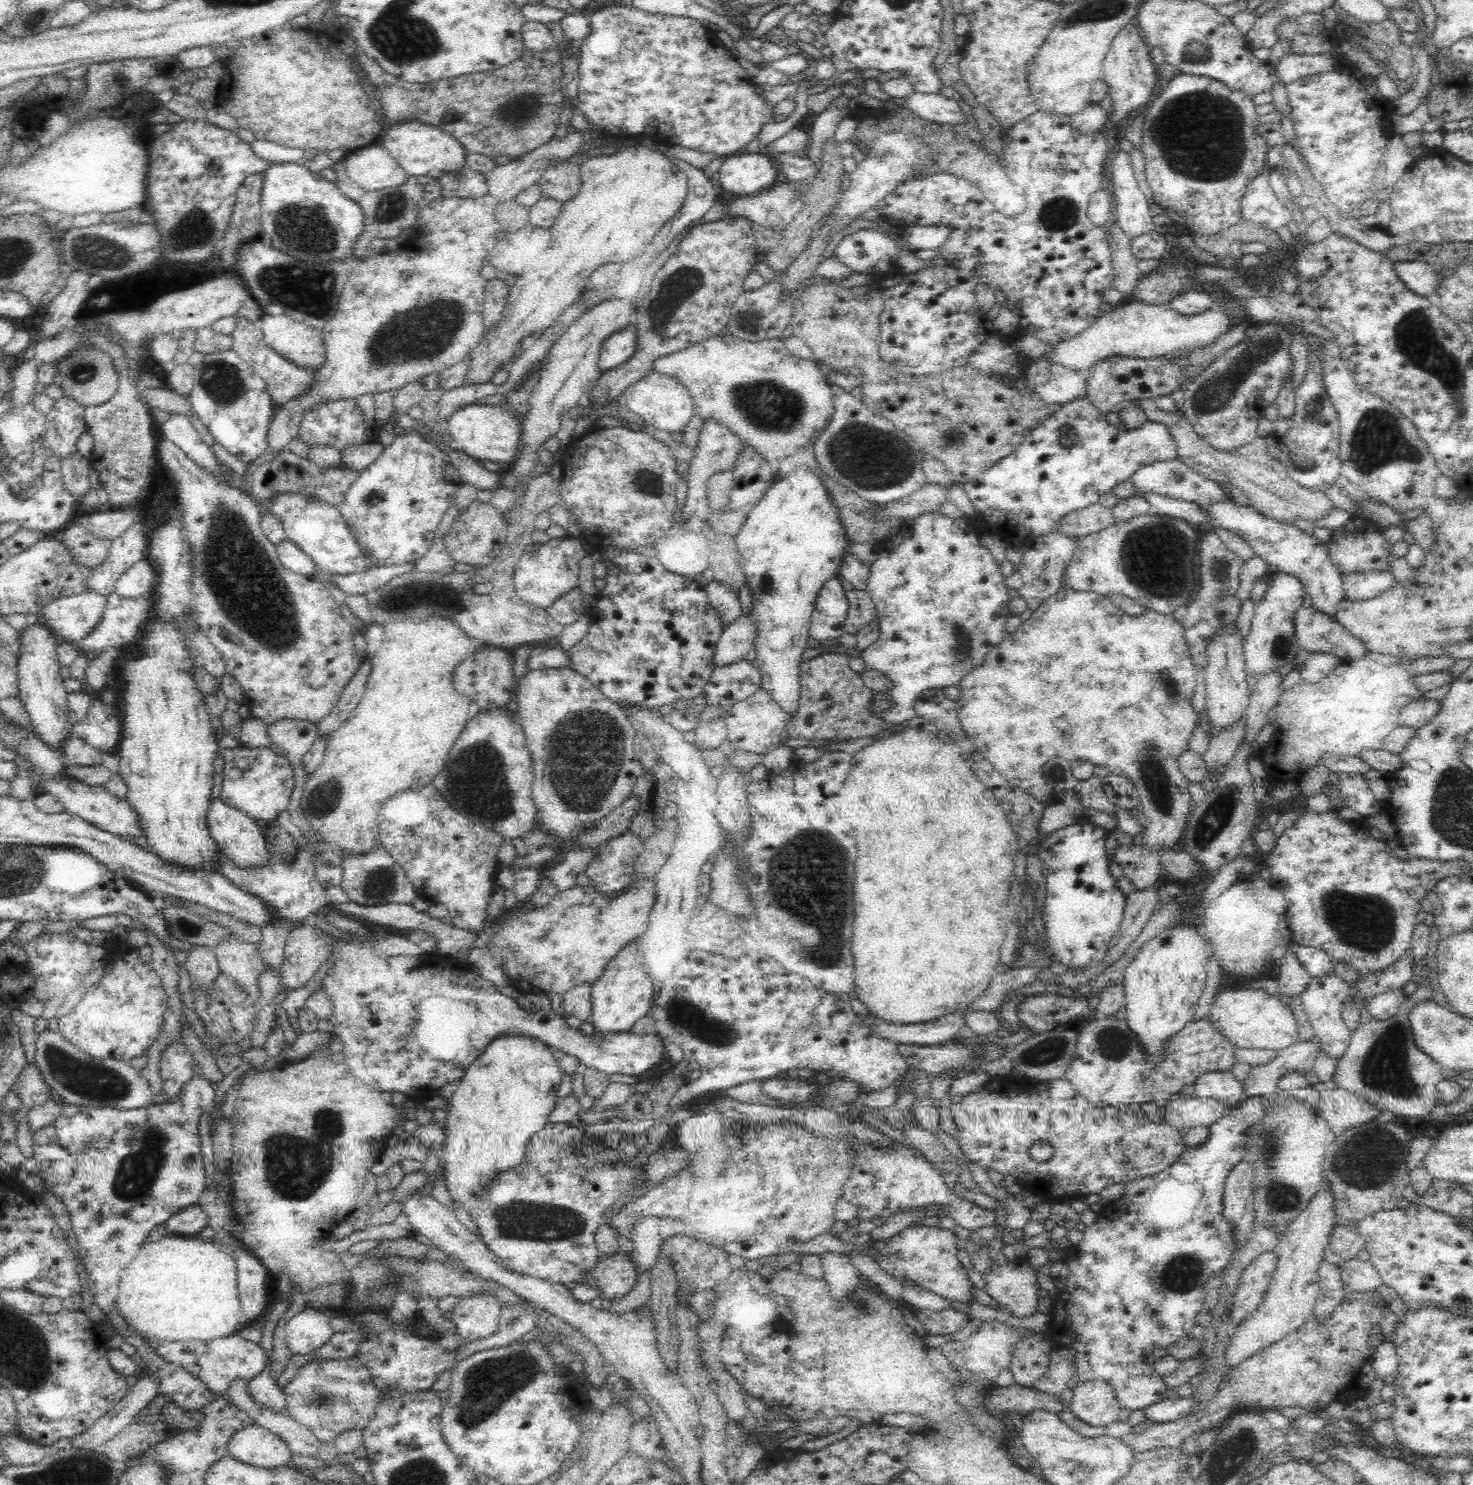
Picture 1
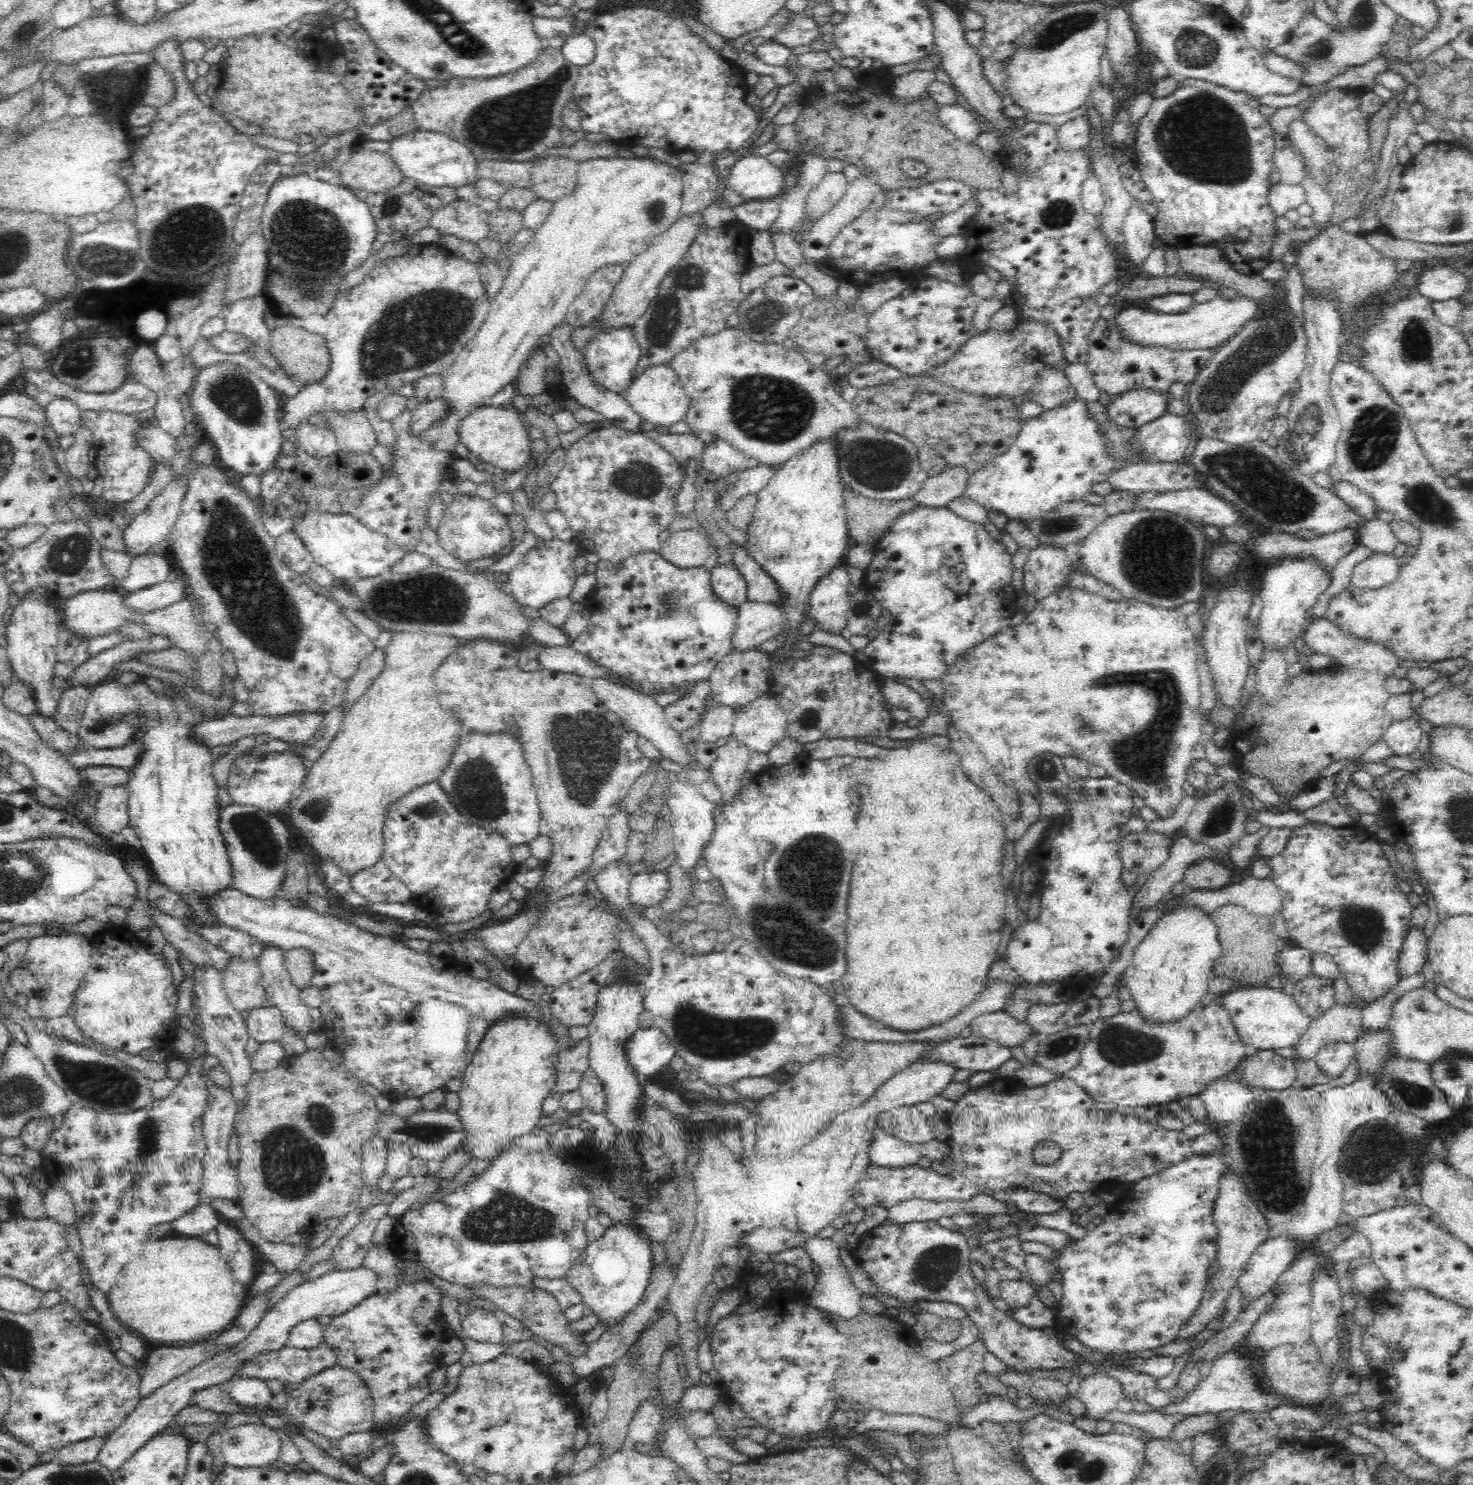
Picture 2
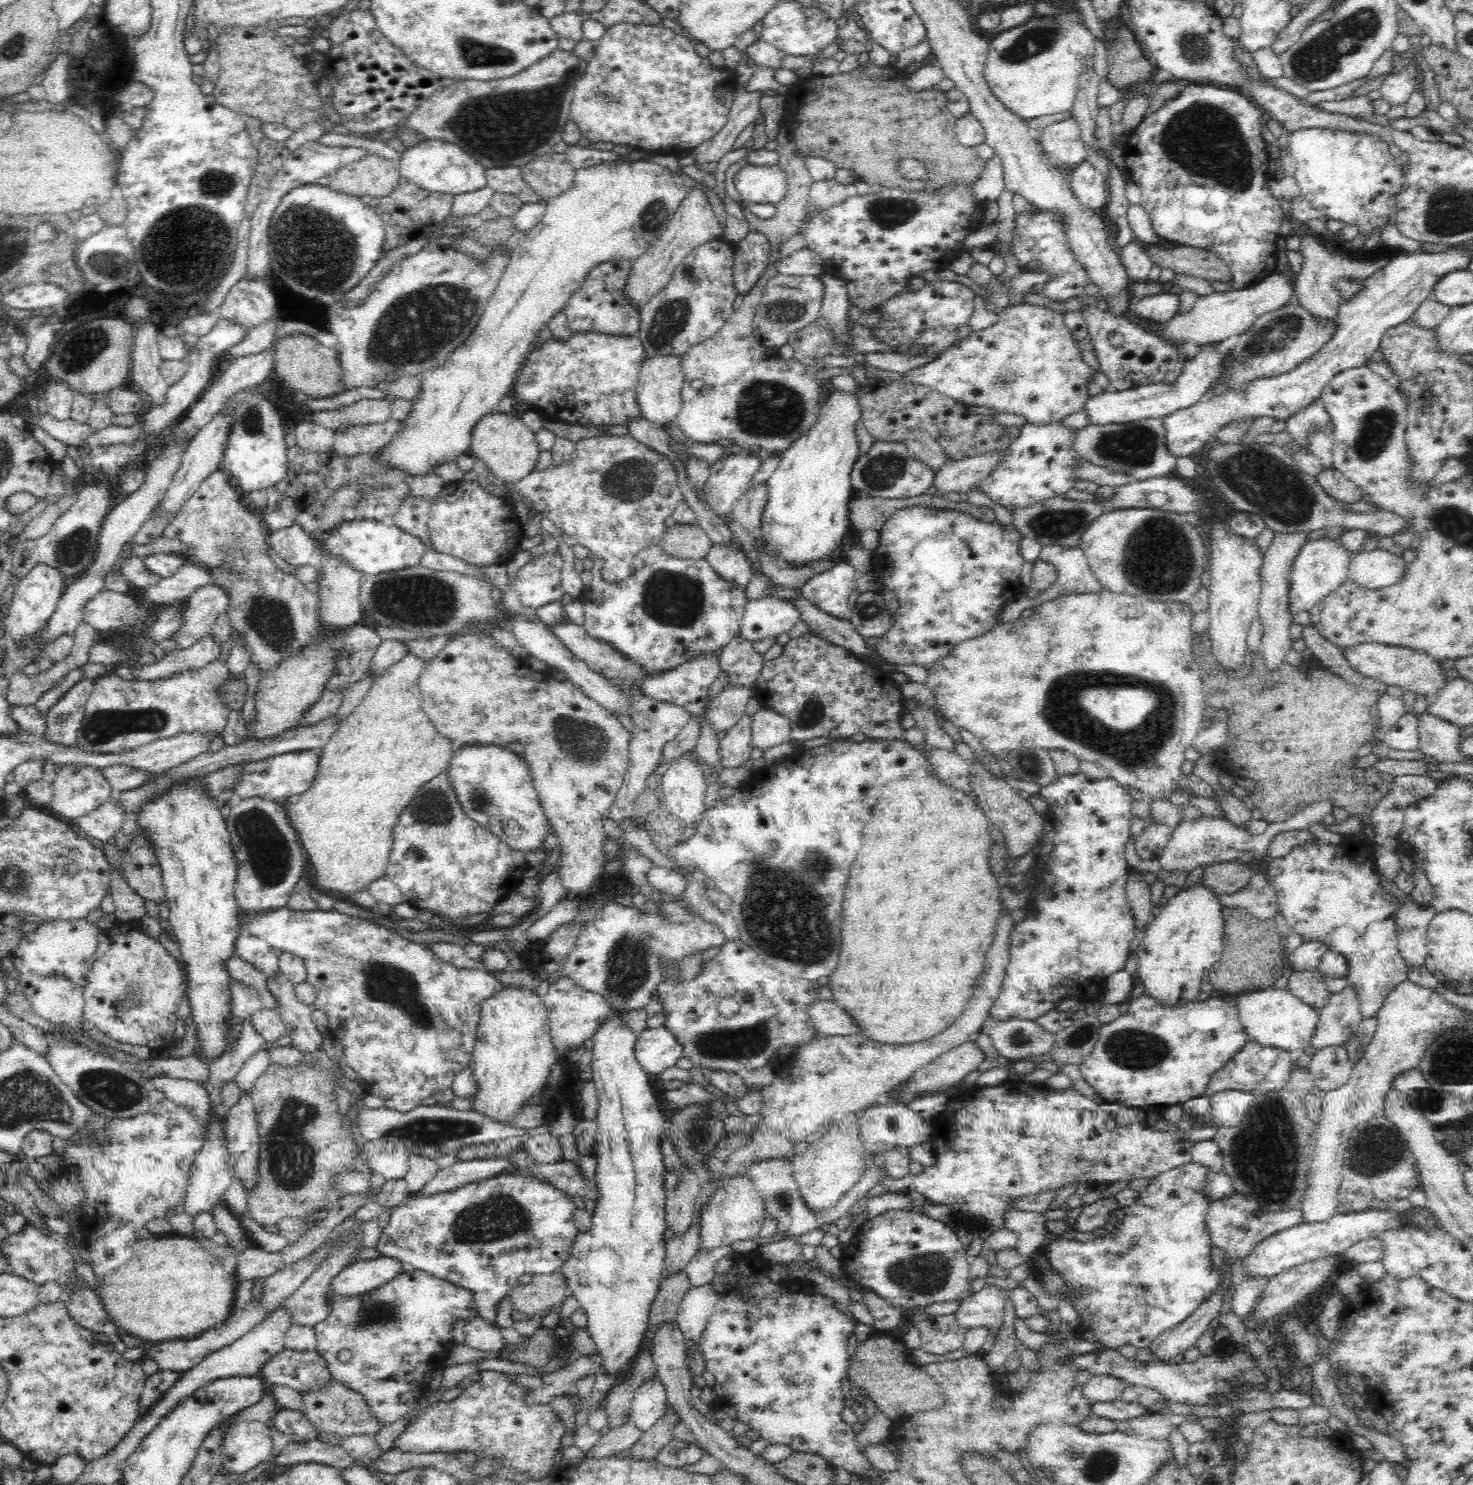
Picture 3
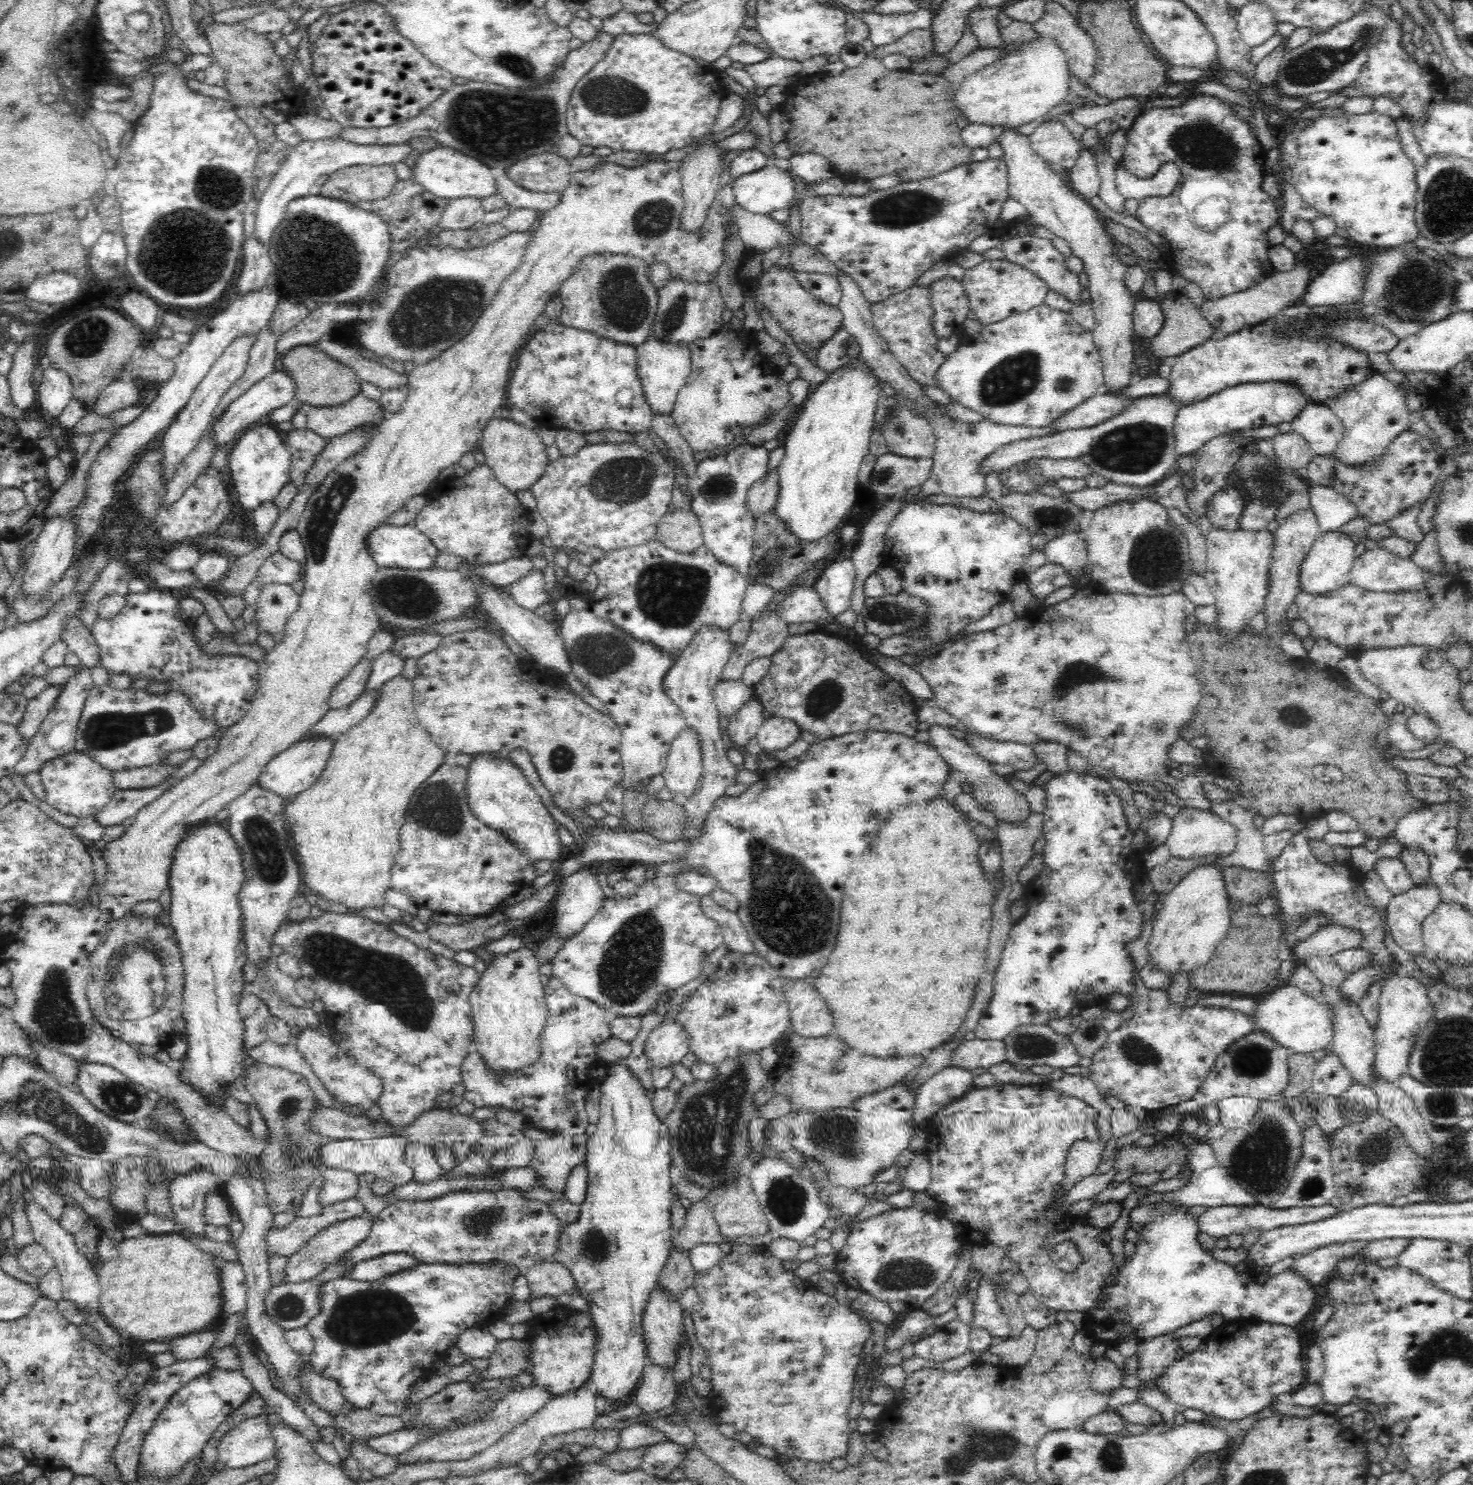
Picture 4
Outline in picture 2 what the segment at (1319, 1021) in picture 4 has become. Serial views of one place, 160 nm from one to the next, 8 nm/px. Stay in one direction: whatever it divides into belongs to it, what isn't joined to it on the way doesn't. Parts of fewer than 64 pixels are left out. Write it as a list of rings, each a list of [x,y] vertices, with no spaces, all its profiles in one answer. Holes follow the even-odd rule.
[[[1248,988],[1226,994],[1220,1005],[1230,1015],[1230,1021],[1244,1045],[1252,1045],[1260,1051],[1293,1048],[1307,1032],[1311,1020],[1292,996],[1274,988]]]

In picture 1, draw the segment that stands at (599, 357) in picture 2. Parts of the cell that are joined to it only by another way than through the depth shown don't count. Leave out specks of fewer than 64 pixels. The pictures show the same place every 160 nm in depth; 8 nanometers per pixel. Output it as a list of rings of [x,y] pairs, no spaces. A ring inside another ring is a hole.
[[[634,321],[622,326],[604,342],[600,352],[600,370],[611,370],[631,358],[637,348],[637,330]]]

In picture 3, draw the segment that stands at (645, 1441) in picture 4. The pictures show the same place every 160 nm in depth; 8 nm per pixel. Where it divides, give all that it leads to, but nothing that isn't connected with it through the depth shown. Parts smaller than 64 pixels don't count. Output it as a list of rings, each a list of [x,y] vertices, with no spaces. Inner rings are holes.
[[[632,1422],[610,1429],[598,1438],[598,1442],[589,1449],[585,1449],[584,1459],[601,1459],[615,1456],[618,1452],[632,1448],[632,1445],[642,1436],[642,1431]]]

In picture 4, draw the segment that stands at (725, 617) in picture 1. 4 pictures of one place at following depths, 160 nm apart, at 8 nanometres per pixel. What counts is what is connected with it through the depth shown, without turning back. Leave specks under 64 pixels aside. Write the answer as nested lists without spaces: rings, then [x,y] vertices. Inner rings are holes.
[[[740,445],[724,455],[707,457],[697,464],[695,473],[690,475],[689,489],[691,492],[691,510],[699,518],[705,548],[717,559],[717,562],[734,568],[741,576],[749,578],[750,562],[753,558],[755,520],[746,507],[747,492],[766,472],[768,451],[763,445]]]

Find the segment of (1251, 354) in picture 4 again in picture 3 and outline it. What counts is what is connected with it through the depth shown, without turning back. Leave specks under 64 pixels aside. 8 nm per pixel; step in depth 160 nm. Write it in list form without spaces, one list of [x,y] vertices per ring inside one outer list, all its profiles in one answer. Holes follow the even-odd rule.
[[[1200,352],[1194,358],[1187,358],[1182,363],[1181,374],[1175,384],[1147,384],[1122,392],[1106,390],[1088,399],[1084,410],[1089,414],[1091,424],[1098,426],[1124,424],[1149,418],[1162,418],[1182,408],[1188,408],[1205,398],[1208,388],[1222,372],[1222,361],[1227,354],[1222,352]]]

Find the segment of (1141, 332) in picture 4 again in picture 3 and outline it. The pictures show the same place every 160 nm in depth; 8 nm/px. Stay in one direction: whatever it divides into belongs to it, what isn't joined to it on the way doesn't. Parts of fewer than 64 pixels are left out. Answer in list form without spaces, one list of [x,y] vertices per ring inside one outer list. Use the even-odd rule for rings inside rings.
[[[1172,293],[1155,294],[1154,296],[1144,297],[1136,305],[1136,316],[1144,320],[1165,323],[1179,312],[1179,296]]]

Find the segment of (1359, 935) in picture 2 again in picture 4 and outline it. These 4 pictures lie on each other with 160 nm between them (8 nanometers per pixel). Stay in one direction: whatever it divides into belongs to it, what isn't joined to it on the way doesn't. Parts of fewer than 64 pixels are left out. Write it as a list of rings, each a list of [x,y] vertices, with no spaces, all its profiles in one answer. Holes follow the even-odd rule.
[[[1296,834],[1283,848],[1279,856],[1272,860],[1271,871],[1269,873],[1273,886],[1272,893],[1274,894],[1276,904],[1278,904],[1279,913],[1288,916],[1288,918],[1292,920],[1292,923],[1301,922],[1302,924],[1312,915],[1322,913],[1322,915],[1326,917],[1326,924],[1322,927],[1336,925],[1338,927],[1360,931],[1362,940],[1360,940],[1360,944],[1358,944],[1358,949],[1368,953],[1368,965],[1370,965],[1370,967],[1378,965],[1378,967],[1384,969],[1384,974],[1380,976],[1380,980],[1372,982],[1372,984],[1368,986],[1366,994],[1357,1002],[1362,1016],[1375,1028],[1379,1017],[1379,996],[1381,995],[1381,988],[1392,975],[1398,974],[1399,971],[1391,966],[1395,960],[1395,956],[1385,945],[1385,938],[1387,937],[1387,911],[1376,907],[1370,897],[1366,895],[1366,891],[1364,891],[1364,887],[1362,887],[1363,876],[1362,873],[1353,867],[1347,852],[1344,857],[1338,856],[1338,859],[1334,860],[1332,864],[1320,862],[1314,854],[1312,854],[1307,838],[1304,838],[1302,834]]]

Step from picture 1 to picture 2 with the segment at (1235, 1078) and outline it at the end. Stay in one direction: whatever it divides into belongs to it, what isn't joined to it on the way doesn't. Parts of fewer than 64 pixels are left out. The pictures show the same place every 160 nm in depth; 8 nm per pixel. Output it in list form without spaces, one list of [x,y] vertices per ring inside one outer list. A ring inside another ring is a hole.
[[[1230,1075],[1208,1082],[1199,1094],[1210,1120],[1232,1122],[1244,1118],[1254,1101],[1255,1091],[1242,1086]]]

